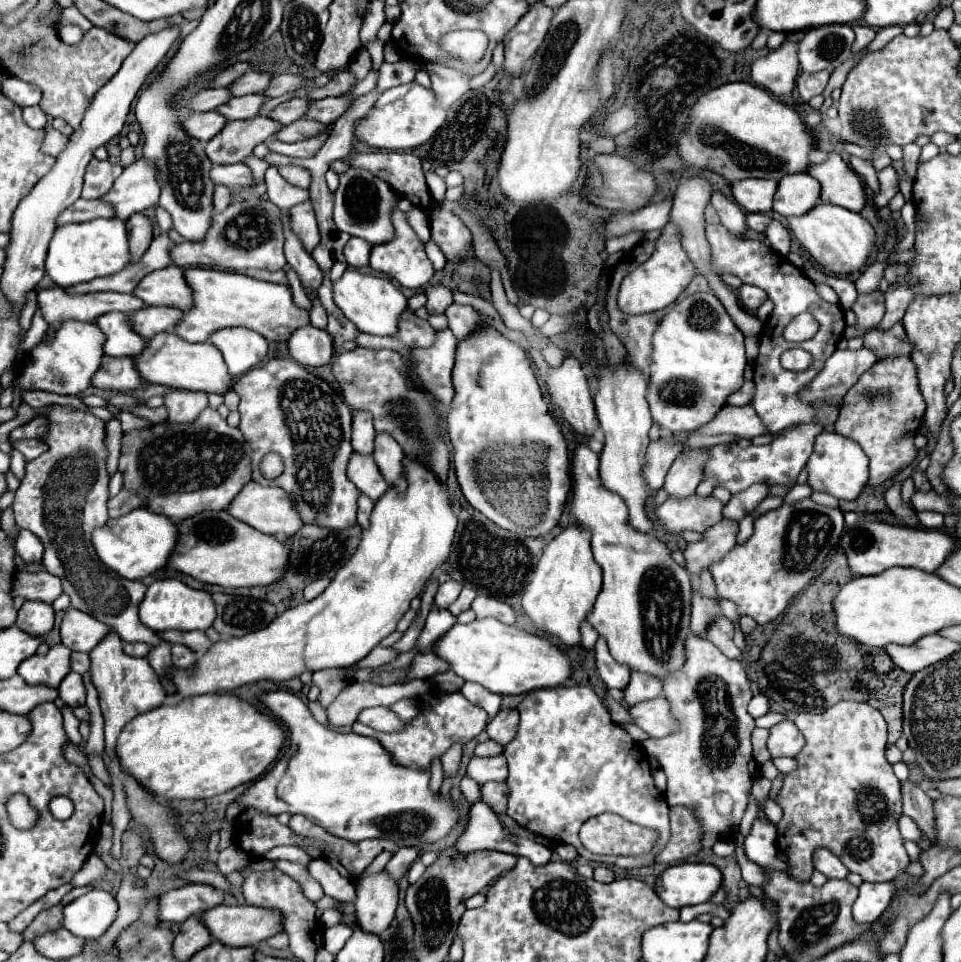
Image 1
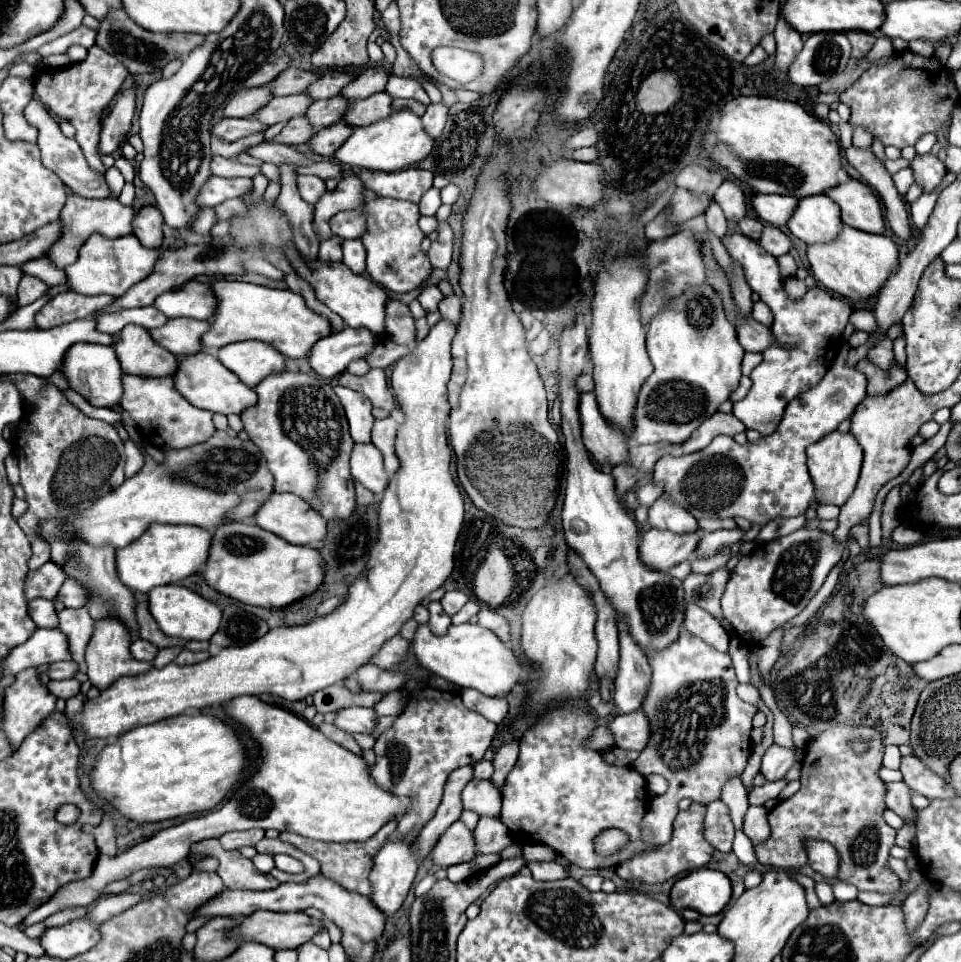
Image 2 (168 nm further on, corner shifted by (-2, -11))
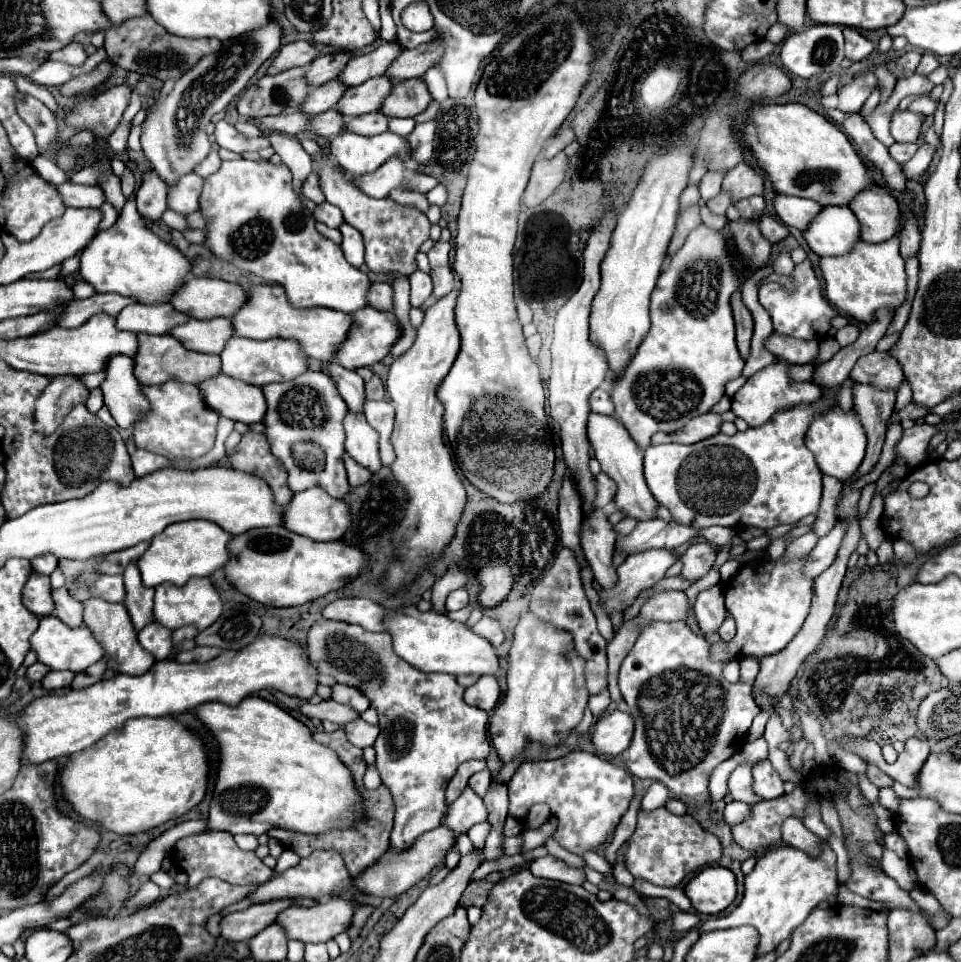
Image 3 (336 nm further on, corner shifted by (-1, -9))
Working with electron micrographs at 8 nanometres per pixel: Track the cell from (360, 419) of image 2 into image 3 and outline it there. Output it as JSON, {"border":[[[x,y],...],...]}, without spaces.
{"border":[[[330,363],[330,377],[336,381],[340,397],[346,401],[348,409],[356,415],[362,413],[364,409],[364,381],[356,371],[348,371],[336,363]]]}

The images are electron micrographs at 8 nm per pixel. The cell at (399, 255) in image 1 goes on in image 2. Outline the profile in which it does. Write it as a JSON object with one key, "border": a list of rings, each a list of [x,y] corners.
{"border":[[[381,197],[375,201],[367,201],[363,209],[367,227],[361,241],[367,249],[369,277],[393,293],[407,293],[421,287],[431,275],[433,267],[429,267],[427,255],[421,253],[421,241],[425,233],[419,229],[419,207],[411,201]]]}

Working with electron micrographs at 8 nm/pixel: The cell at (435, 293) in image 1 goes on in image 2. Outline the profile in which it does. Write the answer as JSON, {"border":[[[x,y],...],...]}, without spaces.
{"border":[[[425,285],[425,287],[421,287],[417,301],[421,303],[421,307],[425,311],[437,311],[437,303],[441,301],[441,297],[443,297],[443,293],[435,285]]]}

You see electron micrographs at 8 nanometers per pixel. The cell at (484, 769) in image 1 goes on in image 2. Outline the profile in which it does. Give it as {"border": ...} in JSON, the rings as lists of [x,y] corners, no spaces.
{"border":[[[473,779],[463,789],[463,809],[477,813],[479,817],[499,817],[501,811],[501,791],[497,791],[489,781]]]}

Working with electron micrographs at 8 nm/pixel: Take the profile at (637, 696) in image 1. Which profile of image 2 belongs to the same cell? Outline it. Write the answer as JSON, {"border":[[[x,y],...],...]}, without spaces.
{"border":[[[625,619],[617,621],[619,629],[619,677],[613,681],[613,701],[621,713],[637,711],[641,699],[645,699],[645,687],[649,687],[649,661],[643,649],[629,635]]]}

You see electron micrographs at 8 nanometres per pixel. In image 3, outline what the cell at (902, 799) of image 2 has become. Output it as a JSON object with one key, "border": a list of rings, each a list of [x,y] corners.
{"border":[[[868,765],[866,777],[868,777],[878,789],[882,789],[882,787],[892,787],[892,785],[894,785],[894,781],[892,781],[888,775],[884,775],[882,771],[878,771],[874,765]]]}

